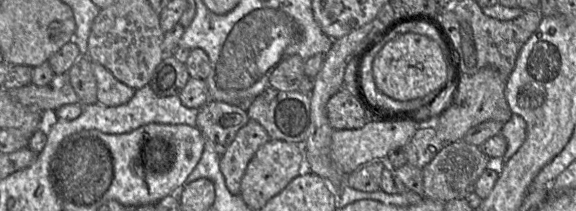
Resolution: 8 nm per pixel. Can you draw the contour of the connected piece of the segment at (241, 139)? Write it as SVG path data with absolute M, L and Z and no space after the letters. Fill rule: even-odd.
M251 119L237 132L220 158L220 170L230 193L240 195L241 180L248 163L257 150L269 140L270 137L265 128Z

